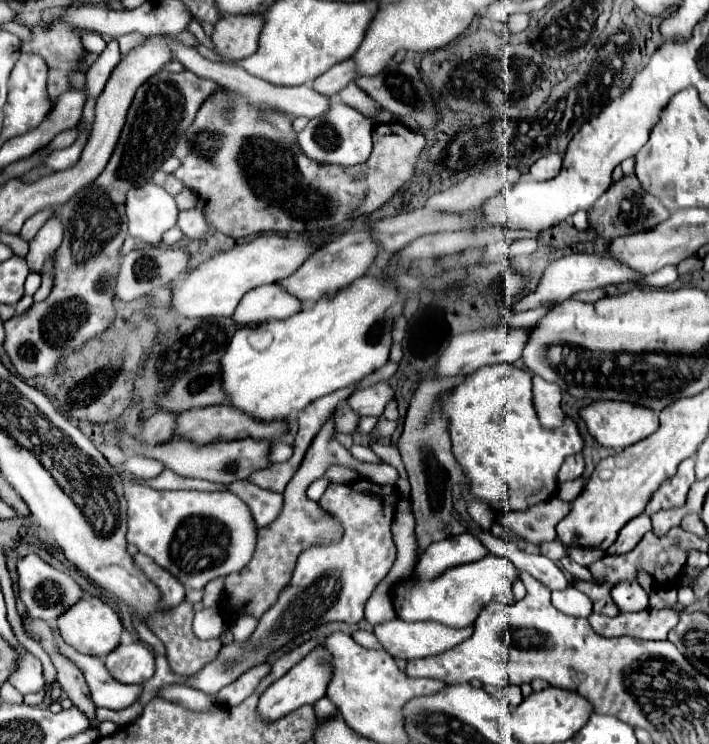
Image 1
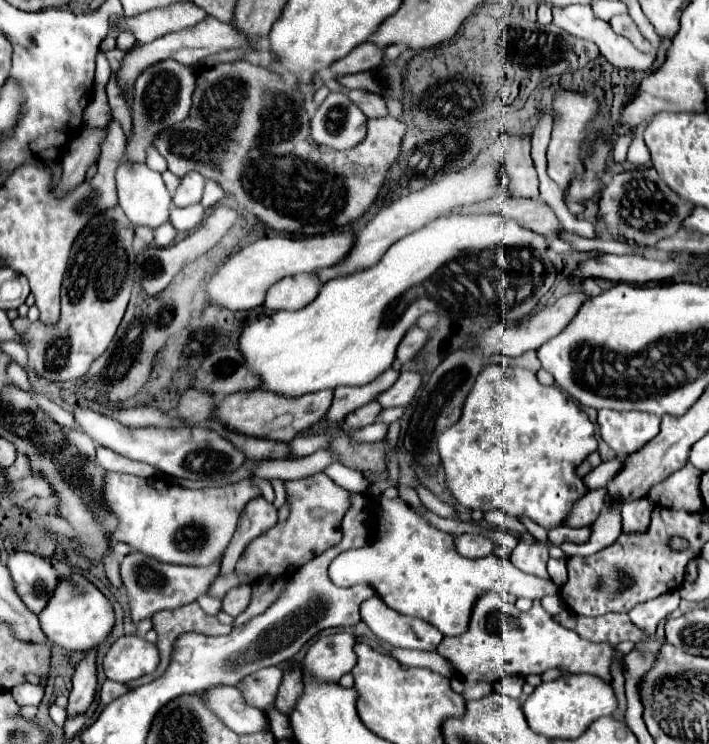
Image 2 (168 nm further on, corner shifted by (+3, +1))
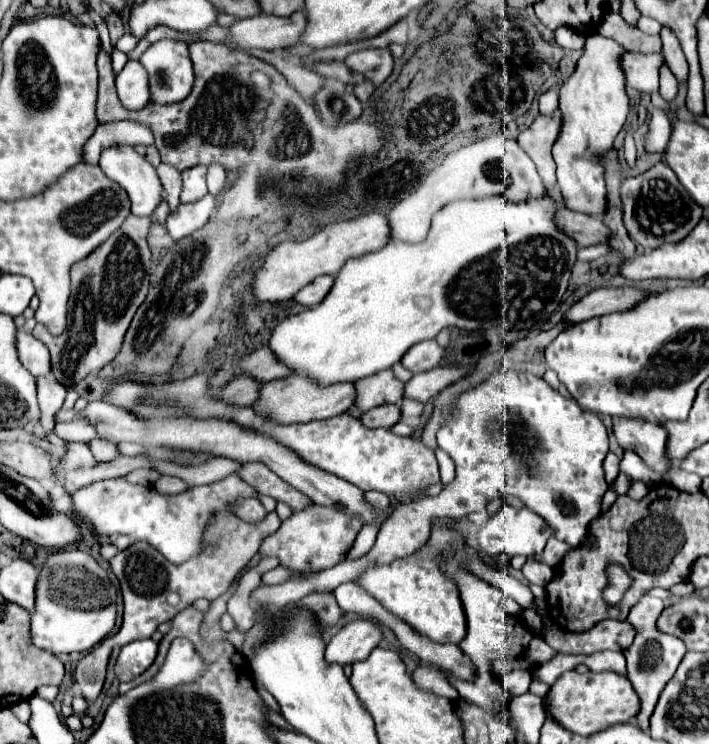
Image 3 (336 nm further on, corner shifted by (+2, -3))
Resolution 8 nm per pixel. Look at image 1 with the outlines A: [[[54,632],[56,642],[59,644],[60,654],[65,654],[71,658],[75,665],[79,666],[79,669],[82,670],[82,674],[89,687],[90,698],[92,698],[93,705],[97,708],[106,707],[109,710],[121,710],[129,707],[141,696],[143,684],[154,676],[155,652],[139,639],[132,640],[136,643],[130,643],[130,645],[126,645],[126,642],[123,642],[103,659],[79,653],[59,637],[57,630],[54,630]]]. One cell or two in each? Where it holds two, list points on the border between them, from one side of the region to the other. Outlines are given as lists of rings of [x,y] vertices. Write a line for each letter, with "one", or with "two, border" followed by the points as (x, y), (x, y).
A: two, border (104, 659), (104, 665), (108, 672), (117, 680), (126, 684), (142, 684)

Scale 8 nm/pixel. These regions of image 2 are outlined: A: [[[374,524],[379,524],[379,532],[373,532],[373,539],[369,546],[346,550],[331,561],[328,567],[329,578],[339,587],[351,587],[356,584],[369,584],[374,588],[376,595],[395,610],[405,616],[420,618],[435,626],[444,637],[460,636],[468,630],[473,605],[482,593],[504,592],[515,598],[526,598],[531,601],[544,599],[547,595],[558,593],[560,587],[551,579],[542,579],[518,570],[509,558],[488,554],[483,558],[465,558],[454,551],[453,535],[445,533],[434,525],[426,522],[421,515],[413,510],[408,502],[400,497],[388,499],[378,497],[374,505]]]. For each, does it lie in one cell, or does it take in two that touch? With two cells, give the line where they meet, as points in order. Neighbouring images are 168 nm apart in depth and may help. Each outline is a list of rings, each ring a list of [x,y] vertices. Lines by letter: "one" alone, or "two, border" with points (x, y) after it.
A: one

